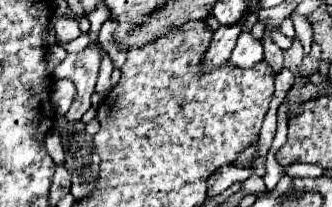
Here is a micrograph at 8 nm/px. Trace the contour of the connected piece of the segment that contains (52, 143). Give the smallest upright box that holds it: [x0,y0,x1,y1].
[46,131,66,165]

